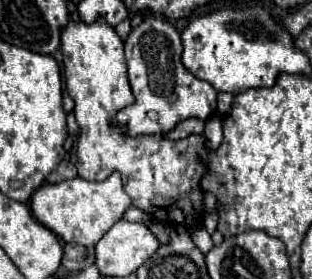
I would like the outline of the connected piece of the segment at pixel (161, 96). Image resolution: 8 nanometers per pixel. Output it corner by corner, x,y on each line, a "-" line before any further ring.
156,16
144,18
140,26
132,28
130,36
124,42
124,48
126,48
130,88
136,100
134,104
122,108
116,114
114,126
124,126
126,136
166,134
188,118
198,118
206,122
216,114
218,92
208,82
194,78
182,66
180,34
164,18
156,18

